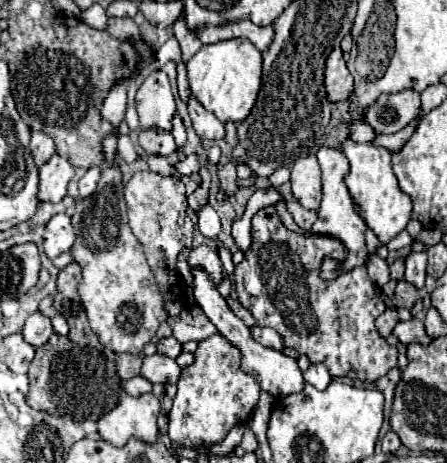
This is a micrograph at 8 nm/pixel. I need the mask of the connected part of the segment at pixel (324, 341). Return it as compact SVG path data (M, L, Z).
M274 206L262 208L252 218L252 246L244 254L244 260L234 270L234 282L240 304L252 312L252 316L258 320L260 326L274 328L288 348L298 350L298 354L306 354L312 364L320 362L328 366L328 372L332 376L352 376L362 382L374 382L380 376L388 374L392 368L396 368L398 350L390 344L386 344L384 338L378 336L374 328L374 320L386 310L386 304L382 298L374 294L374 282L368 278L366 266L358 266L350 272L342 272L340 276L332 280L320 278L322 260L332 258L338 262L344 262L346 250L344 246L326 236L310 236L304 238L296 232L290 232L280 222Z

